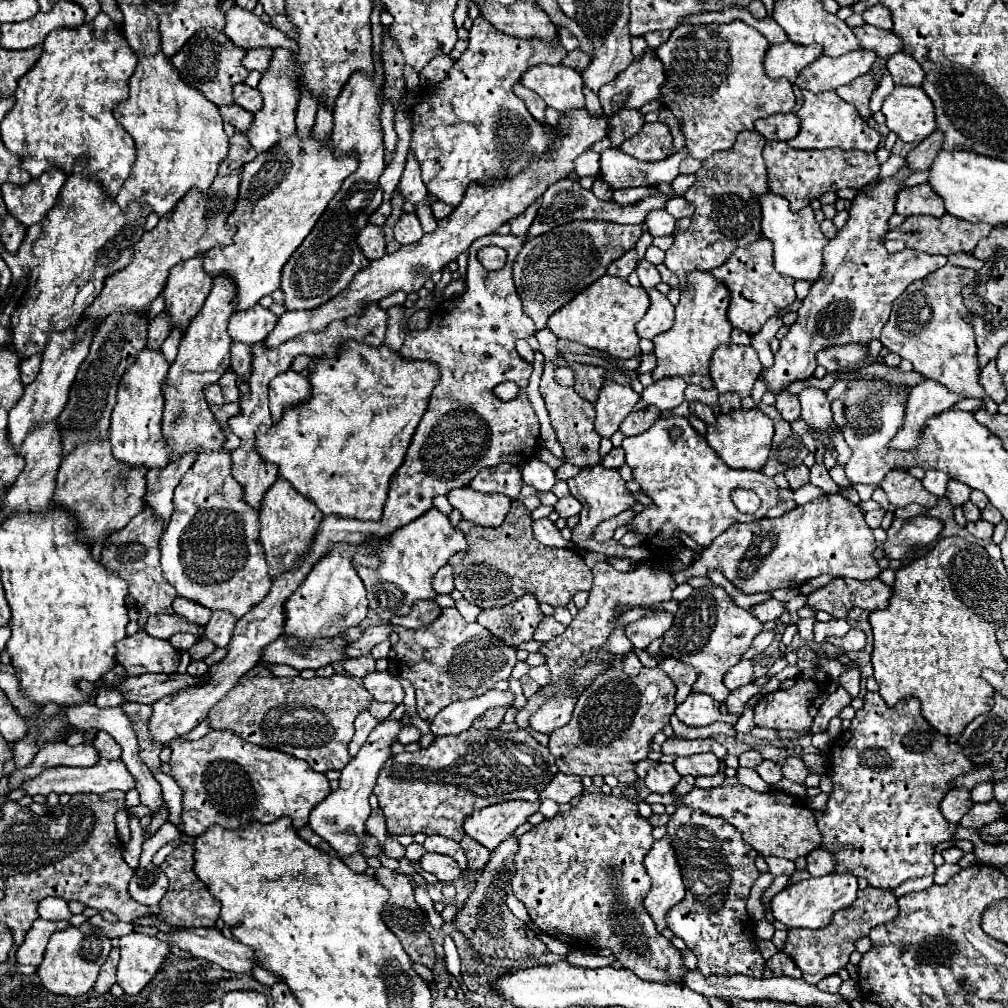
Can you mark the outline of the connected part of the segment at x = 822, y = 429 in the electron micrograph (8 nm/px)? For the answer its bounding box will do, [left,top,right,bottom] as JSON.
[798,386,834,440]

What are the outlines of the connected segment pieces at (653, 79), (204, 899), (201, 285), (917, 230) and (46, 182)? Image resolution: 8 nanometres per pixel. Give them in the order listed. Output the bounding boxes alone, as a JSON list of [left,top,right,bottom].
[[598,48,664,114],[160,844,220,928],[164,254,212,328],[883,214,992,256],[2,166,66,226]]

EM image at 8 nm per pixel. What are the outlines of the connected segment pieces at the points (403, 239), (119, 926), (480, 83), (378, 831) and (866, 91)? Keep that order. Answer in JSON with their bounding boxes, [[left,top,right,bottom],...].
[[394,214,424,244],[90,914,134,938],[412,18,568,206],[366,808,388,850],[836,72,878,122]]

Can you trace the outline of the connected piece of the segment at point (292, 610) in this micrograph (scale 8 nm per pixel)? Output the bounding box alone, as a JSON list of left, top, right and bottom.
[284,538,382,642]

